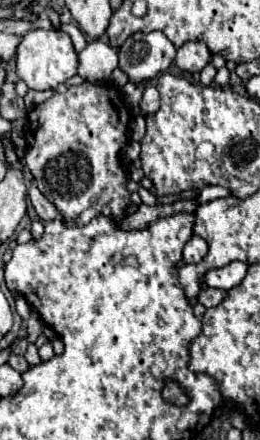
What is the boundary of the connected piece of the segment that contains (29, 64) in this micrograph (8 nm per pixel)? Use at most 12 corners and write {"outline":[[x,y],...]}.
{"outline":[[34,29],[18,45],[16,73],[34,91],[78,73],[66,33]]}

